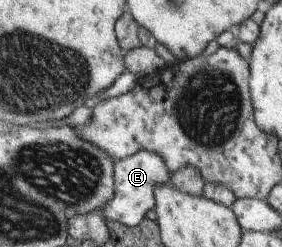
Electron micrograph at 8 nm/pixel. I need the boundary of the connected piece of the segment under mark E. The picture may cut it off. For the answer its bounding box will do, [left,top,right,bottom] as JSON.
[99,150,171,227]

